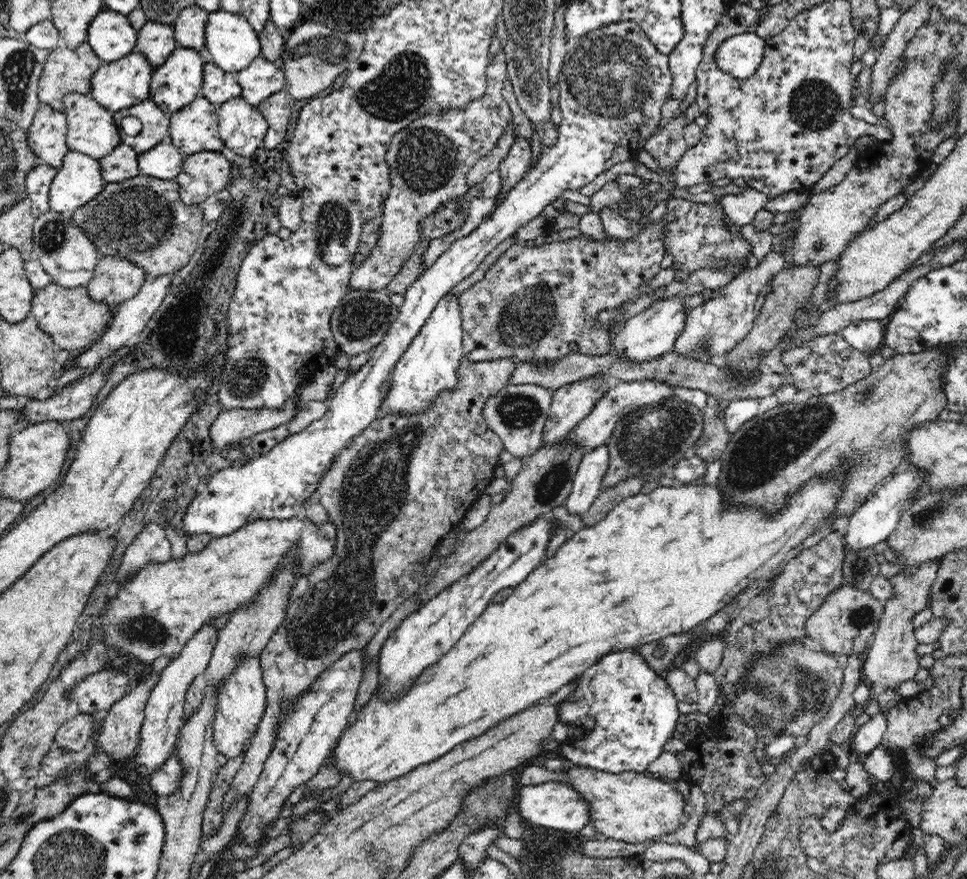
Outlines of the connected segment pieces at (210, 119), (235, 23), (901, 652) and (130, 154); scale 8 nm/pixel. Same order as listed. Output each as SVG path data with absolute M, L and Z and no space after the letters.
M197 97L182 110L172 113L168 141L185 157L200 152L227 152L219 136L219 108Z
M219 9L208 14L206 20L205 53L216 67L222 68L225 72L240 73L244 68L252 64L252 60L261 56L260 39L254 31L248 19Z
M928 560L926 564L920 565L906 575L901 571L890 578L889 581L894 588L895 597L885 603L883 616L866 650L866 657L862 666L866 680L872 683L874 691L884 689L896 691L903 682L915 679L915 674L920 668L918 665L920 657L916 653L916 646L919 643L914 638L915 629L912 627L912 618L926 608L938 570L938 560Z
M119 145L108 156L99 159L100 172L106 183L116 183L141 174L138 156L130 146Z

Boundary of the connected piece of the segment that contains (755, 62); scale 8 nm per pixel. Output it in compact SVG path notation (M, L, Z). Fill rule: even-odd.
M755 32L731 36L717 46L714 62L728 76L736 79L754 77L756 69L762 63L765 39Z

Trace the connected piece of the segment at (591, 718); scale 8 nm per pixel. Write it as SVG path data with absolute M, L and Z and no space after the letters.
M624 648L624 650L618 652L608 652L606 656L600 656L600 660L596 662L596 664L592 664L588 670L584 670L584 674L578 679L581 679L581 681L576 690L565 700L562 700L562 702L558 704L558 710L556 710L558 711L558 722L569 722L569 724L581 726L583 736L585 736L583 739L566 739L561 742L560 748L562 749L563 755L567 758L566 761L569 764L577 764L578 766L590 767L614 774L628 771L637 773L646 772L648 765L654 762L654 760L664 752L664 746L668 744L668 740L672 740L674 731L676 730L676 724L678 724L678 716L680 716L678 707L676 707L678 700L668 683L666 683L663 674L652 670L648 664L646 664L646 661L637 653L637 649Z

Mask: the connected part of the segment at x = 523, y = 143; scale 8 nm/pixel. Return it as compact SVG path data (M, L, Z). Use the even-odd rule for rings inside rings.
M516 138L514 145L510 148L506 158L499 166L500 176L502 177L501 188L497 194L496 205L500 205L507 197L509 190L523 179L529 171L528 166L532 158L532 140Z

